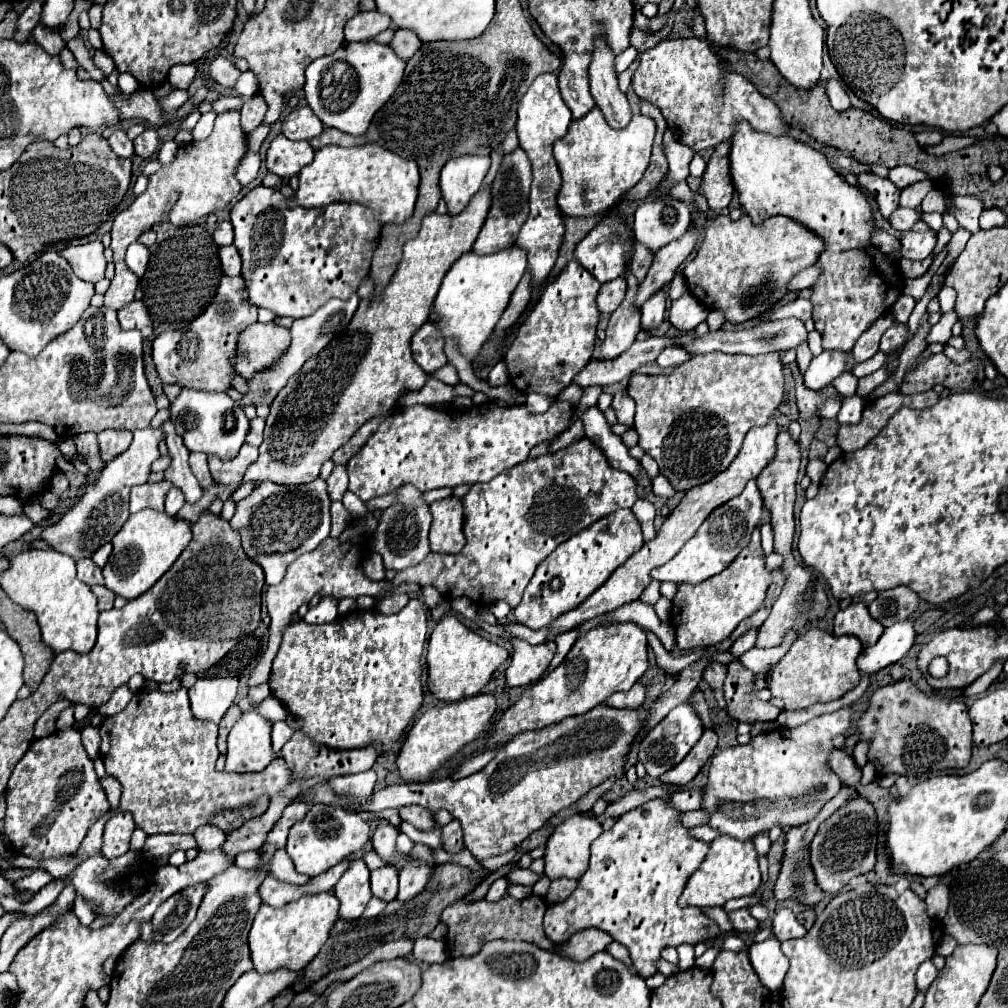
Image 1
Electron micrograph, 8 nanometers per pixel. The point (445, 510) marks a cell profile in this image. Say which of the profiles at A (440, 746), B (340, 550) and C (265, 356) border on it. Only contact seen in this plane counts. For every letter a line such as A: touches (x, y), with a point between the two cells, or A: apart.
A: apart
B: apart
C: apart

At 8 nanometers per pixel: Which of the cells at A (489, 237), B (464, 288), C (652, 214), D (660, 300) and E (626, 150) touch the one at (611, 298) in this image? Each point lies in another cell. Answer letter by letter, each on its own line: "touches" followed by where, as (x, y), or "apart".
A: apart
B: apart
C: apart
D: apart
E: apart

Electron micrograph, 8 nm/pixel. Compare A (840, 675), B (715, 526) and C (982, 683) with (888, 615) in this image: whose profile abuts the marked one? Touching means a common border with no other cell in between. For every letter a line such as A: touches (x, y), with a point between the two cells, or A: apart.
A: apart
B: apart
C: apart

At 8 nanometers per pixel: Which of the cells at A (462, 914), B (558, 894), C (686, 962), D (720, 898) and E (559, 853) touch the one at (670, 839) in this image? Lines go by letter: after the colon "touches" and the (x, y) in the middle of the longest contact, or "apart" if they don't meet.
A: touches (544, 932)
B: touches (567, 897)
C: touches (685, 942)
D: touches (687, 881)
E: touches (589, 856)

